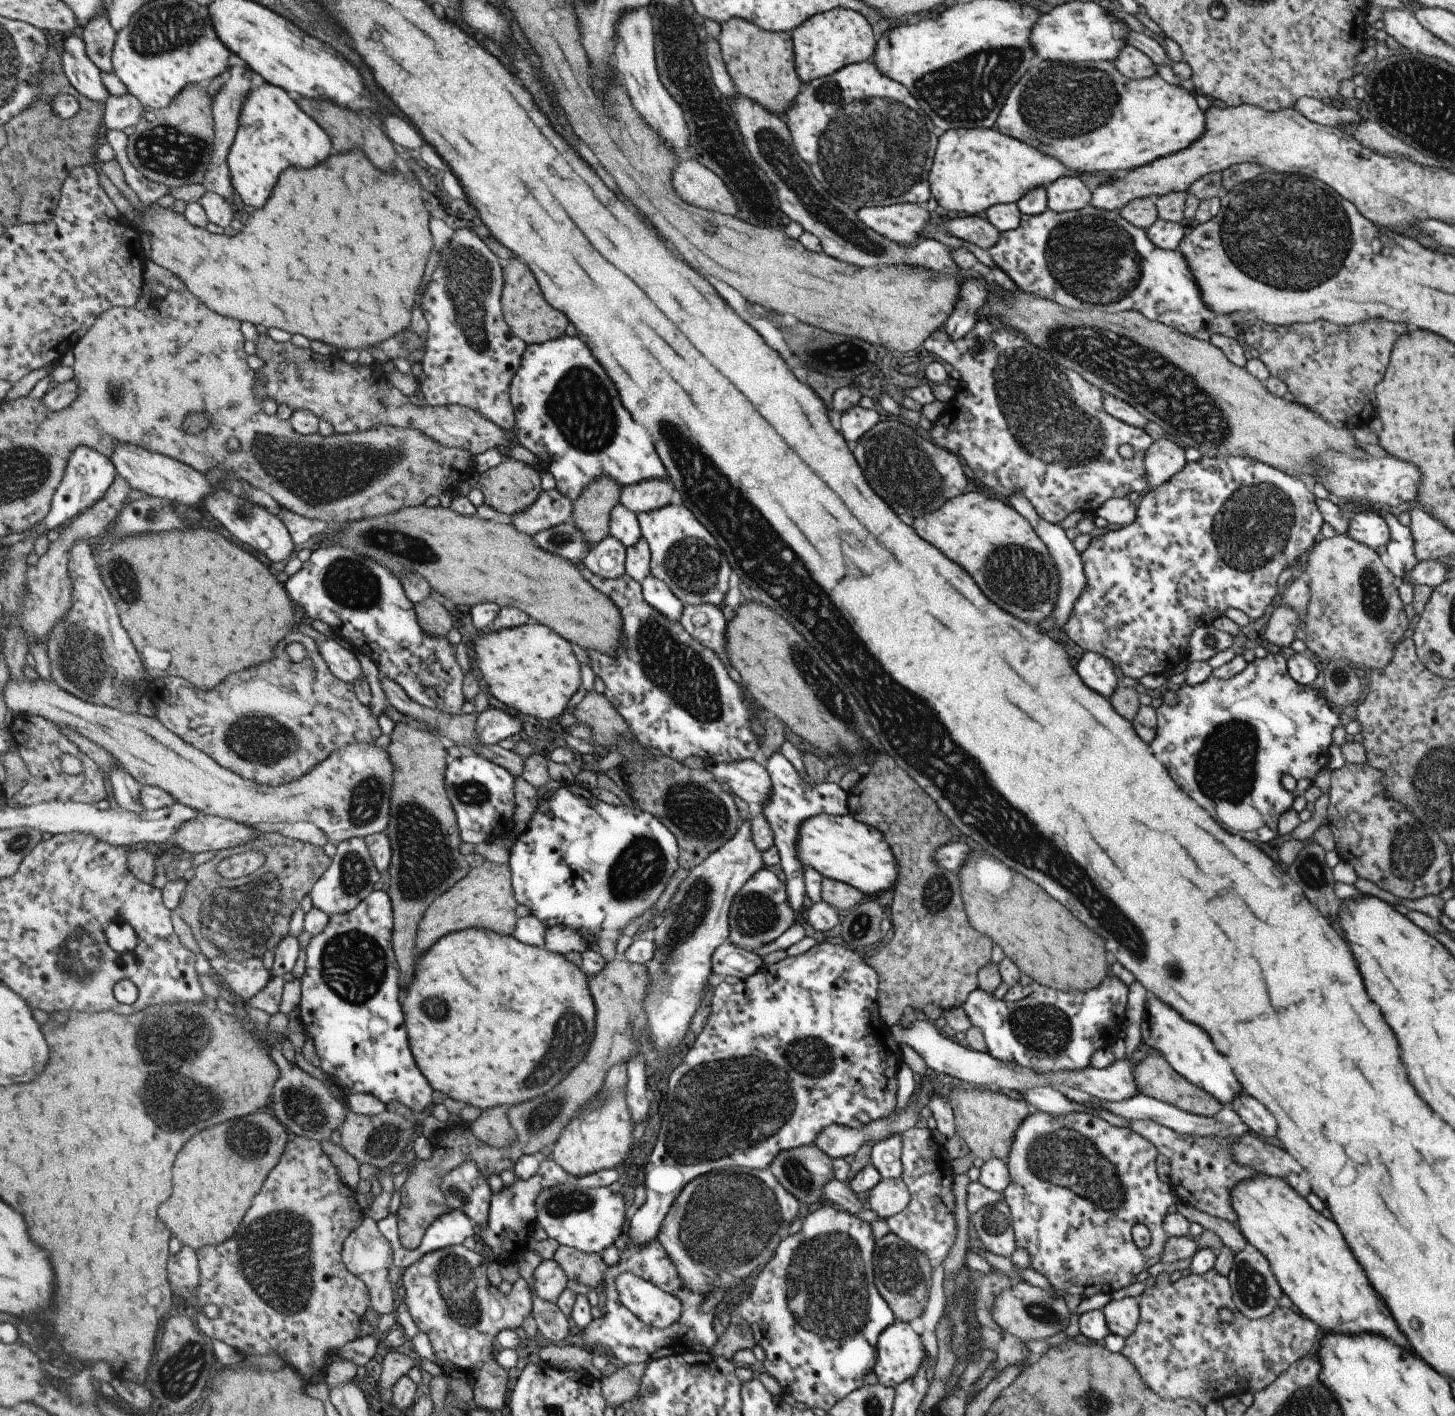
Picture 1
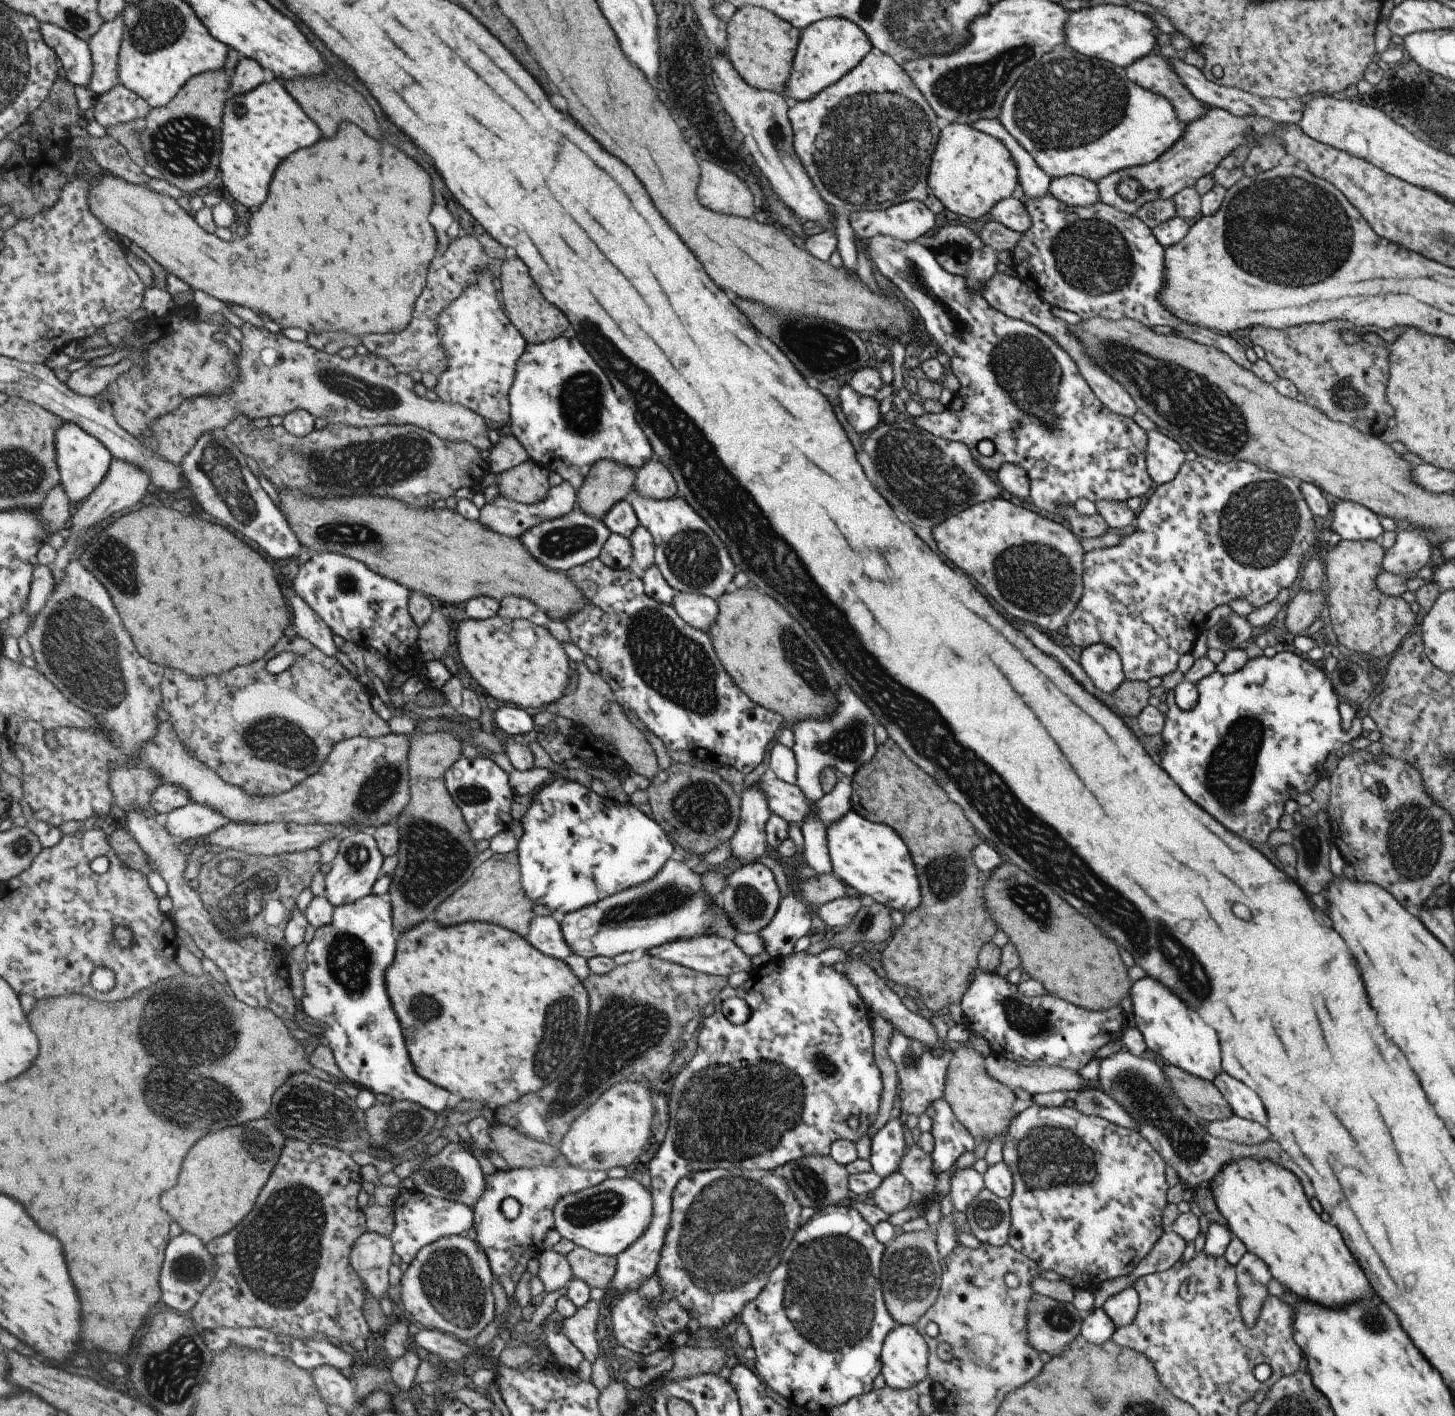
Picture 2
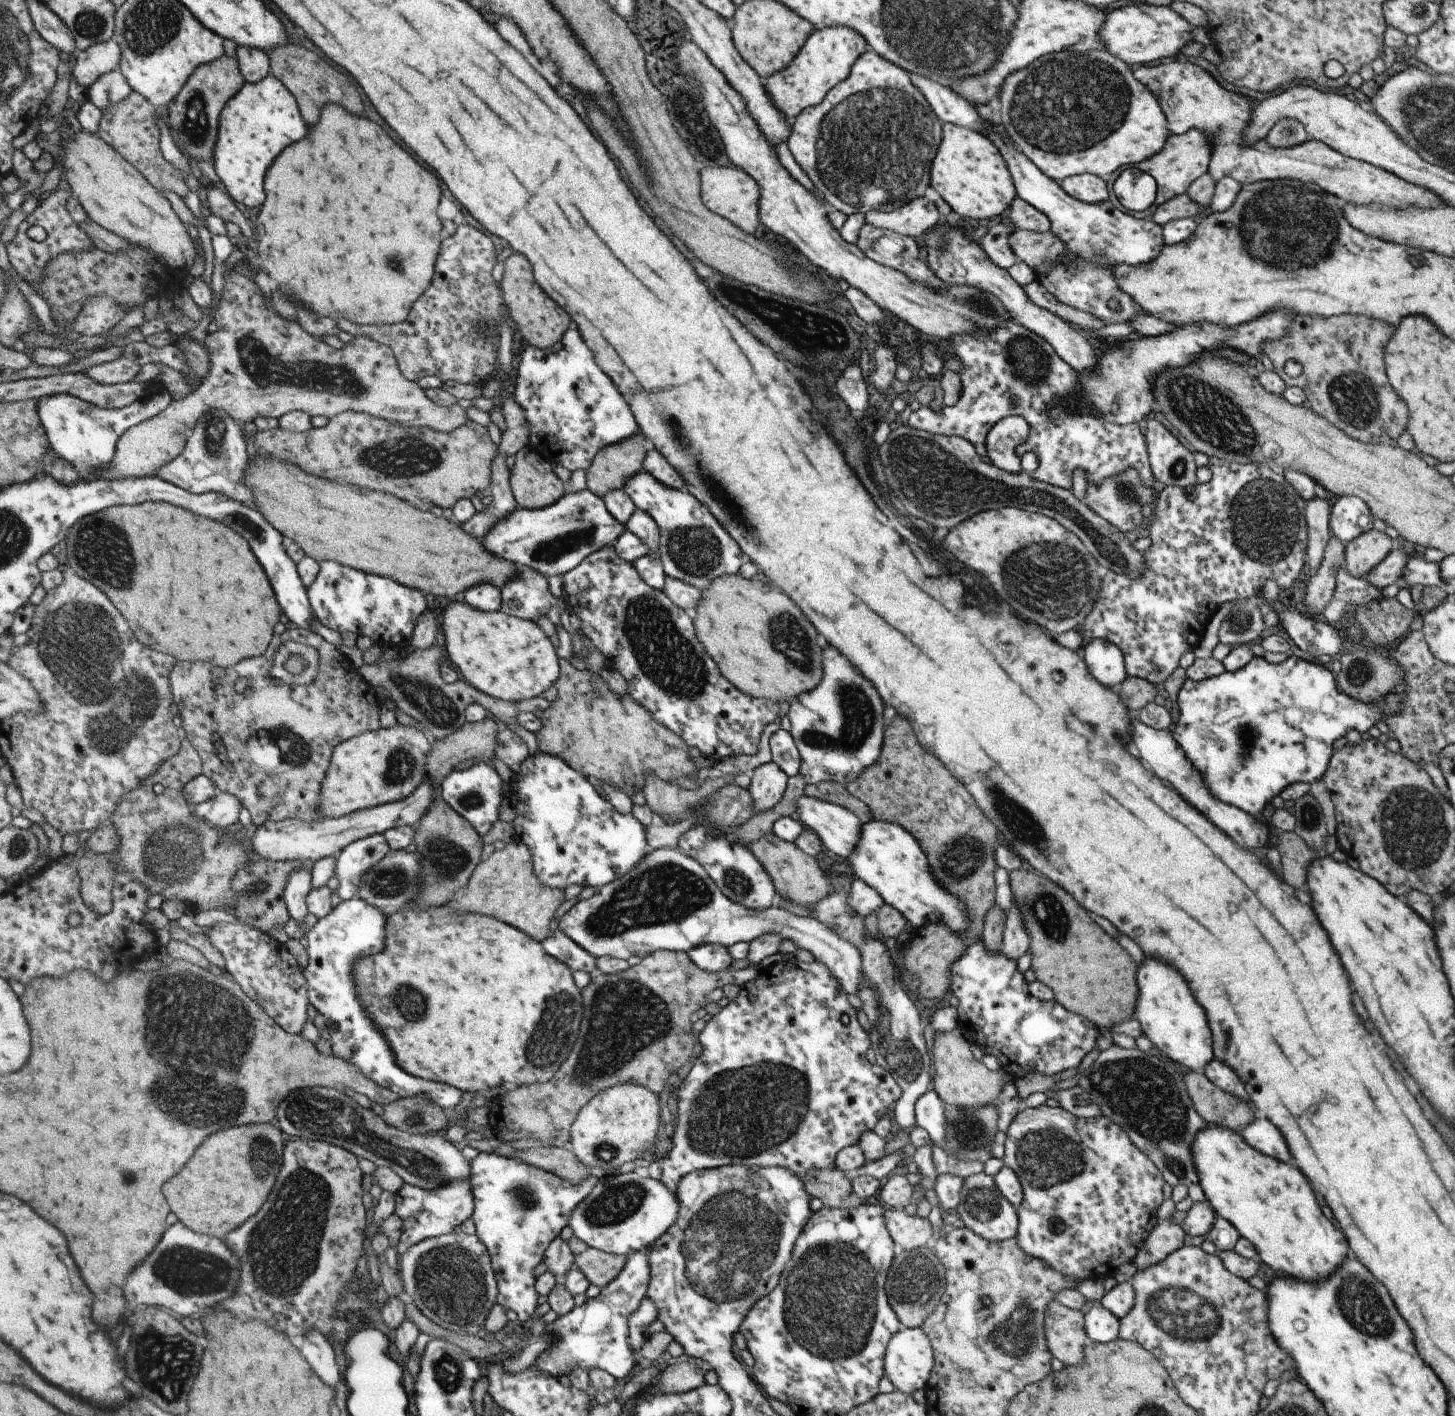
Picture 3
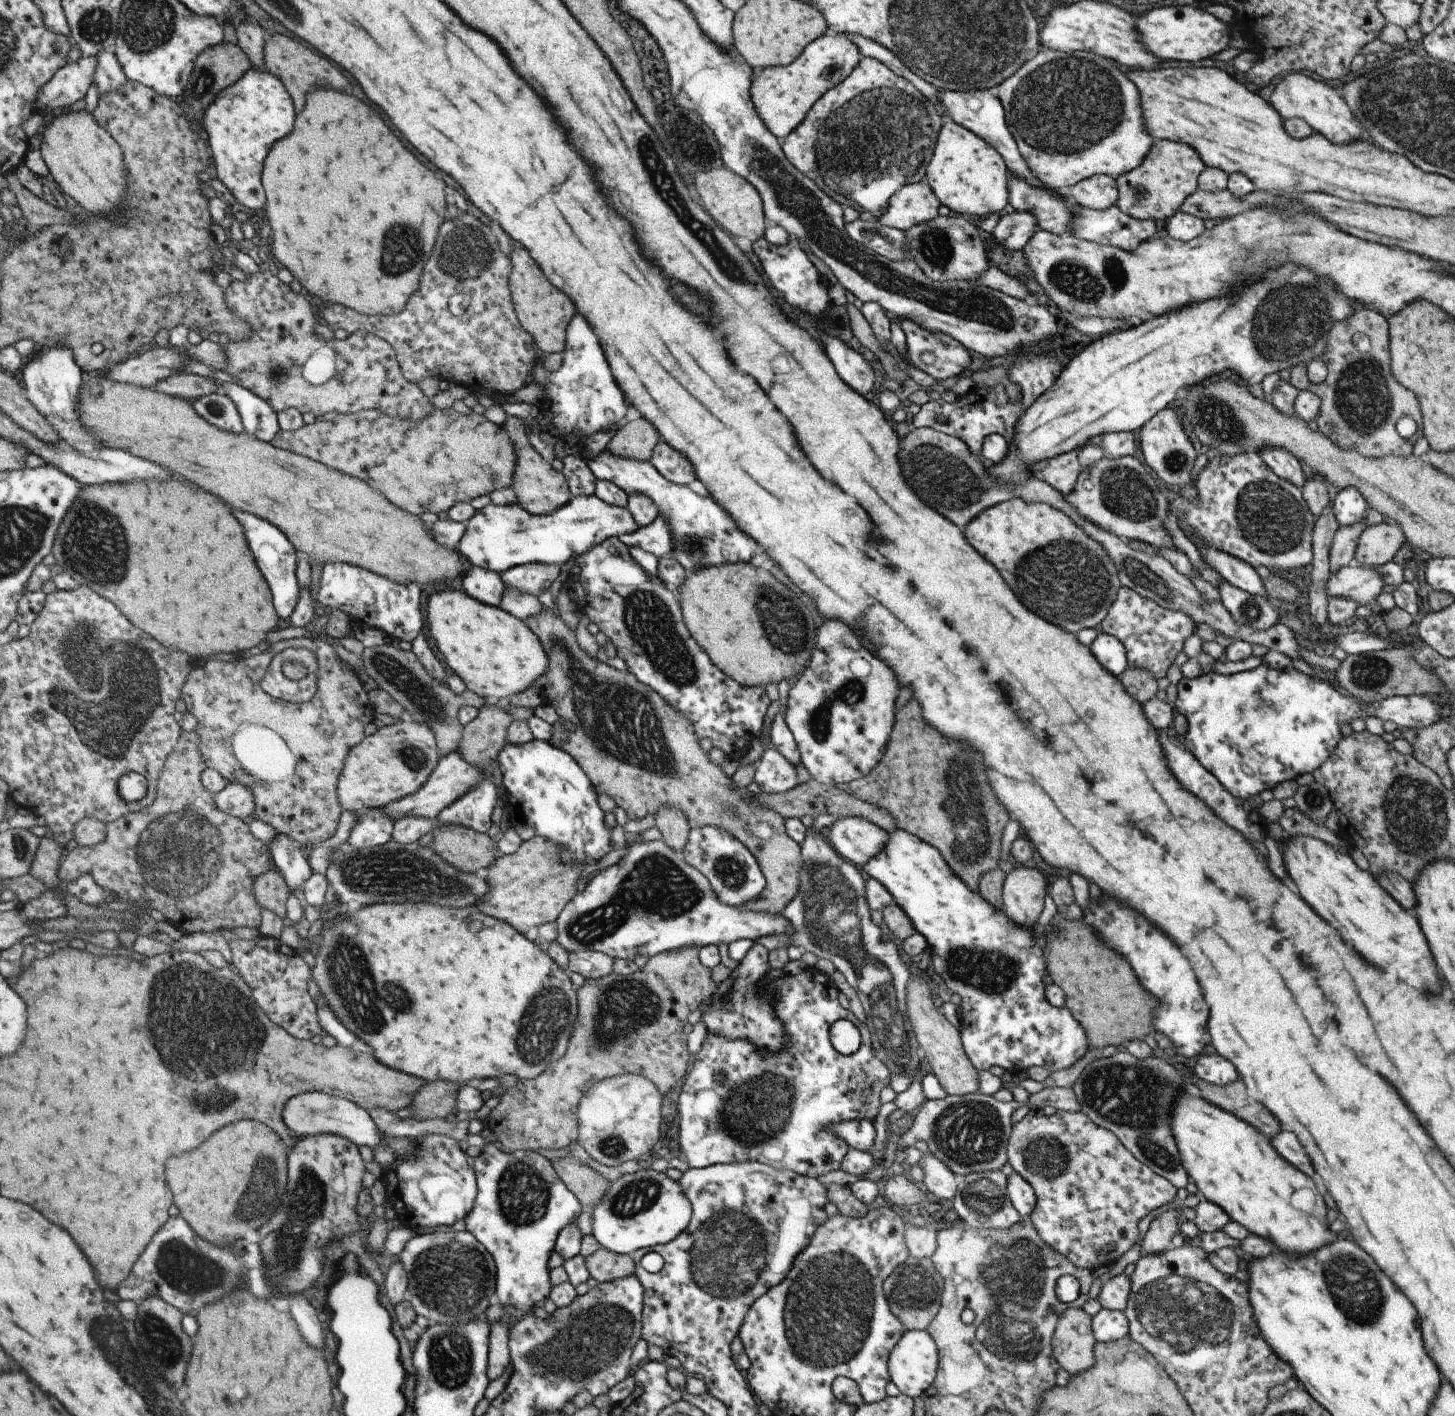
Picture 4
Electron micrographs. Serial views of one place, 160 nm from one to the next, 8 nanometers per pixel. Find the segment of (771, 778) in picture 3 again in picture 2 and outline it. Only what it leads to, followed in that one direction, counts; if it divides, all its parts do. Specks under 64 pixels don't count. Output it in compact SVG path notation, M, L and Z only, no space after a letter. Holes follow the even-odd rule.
M754 784L743 790L740 794L740 823L728 840L731 847L731 856L741 864L753 863L757 856L765 856L766 834L765 823L772 813L767 804L764 792Z

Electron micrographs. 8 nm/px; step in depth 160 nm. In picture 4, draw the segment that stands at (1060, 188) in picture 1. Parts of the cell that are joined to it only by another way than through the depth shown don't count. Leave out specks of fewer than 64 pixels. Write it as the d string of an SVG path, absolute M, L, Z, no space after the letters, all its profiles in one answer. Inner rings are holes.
M1104 174L1088 176L1077 184L1061 188L1059 192L1080 207L1094 211L1102 211L1115 205L1118 197L1115 178Z

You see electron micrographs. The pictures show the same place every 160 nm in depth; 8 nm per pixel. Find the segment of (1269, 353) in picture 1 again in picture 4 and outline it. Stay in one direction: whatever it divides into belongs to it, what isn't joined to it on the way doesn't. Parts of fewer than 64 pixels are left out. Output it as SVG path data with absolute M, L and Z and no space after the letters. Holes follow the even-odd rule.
M1361 308L1351 318L1333 323L1326 336L1325 350L1317 360L1323 361L1327 370L1325 379L1319 384L1311 384L1307 379L1307 363L1302 362L1289 370L1289 384L1299 390L1309 390L1319 397L1320 409L1312 426L1326 434L1336 447L1354 450L1367 458L1412 455L1415 440L1422 436L1421 414L1415 396L1399 386L1391 374L1385 318ZM1353 340L1369 340L1367 350L1359 350ZM1405 414L1419 422L1413 436L1407 440L1395 431L1395 422ZM1333 426L1336 432L1332 433Z

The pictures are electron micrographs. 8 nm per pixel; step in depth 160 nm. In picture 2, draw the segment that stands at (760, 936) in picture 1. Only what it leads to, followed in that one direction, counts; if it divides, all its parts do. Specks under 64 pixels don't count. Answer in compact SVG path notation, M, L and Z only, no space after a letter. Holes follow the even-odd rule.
M745 863L733 869L724 882L719 894L719 904L728 914L732 928L736 932L756 934L769 924L780 903L780 893L769 868L760 863Z

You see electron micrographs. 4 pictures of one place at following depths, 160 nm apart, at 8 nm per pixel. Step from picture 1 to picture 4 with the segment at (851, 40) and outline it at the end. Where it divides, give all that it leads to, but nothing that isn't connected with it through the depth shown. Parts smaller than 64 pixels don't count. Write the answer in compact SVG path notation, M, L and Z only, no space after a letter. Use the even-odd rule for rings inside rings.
M839 33L829 37L823 34L806 44L799 56L788 65L754 71L749 92L757 116L773 136L782 140L805 118L807 111L824 92L849 76L860 57L848 35Z

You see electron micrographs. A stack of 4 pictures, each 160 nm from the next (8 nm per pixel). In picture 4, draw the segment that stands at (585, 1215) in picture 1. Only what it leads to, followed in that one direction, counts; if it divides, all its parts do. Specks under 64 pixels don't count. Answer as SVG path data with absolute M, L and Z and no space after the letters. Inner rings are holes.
M641 1169L627 1173L609 1183L606 1195L592 1209L592 1235L598 1240L601 1248L620 1255L629 1255L633 1251L662 1245L673 1240L687 1226L691 1218L691 1205L684 1195L678 1181L668 1178L664 1172Z

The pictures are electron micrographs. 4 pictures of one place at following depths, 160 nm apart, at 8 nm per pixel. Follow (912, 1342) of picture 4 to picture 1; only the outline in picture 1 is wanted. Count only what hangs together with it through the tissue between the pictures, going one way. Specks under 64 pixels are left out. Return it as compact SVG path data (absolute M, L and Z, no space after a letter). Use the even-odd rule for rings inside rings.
M895 1320L878 1336L876 1344L876 1363L872 1368L880 1385L895 1388L903 1380L911 1378L919 1370L924 1360L925 1351L909 1323Z

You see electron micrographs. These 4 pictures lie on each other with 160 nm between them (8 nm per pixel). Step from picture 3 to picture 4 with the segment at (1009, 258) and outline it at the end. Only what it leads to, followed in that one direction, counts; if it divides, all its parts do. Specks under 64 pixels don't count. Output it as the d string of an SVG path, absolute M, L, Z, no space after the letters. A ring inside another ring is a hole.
M1013 211L999 217L989 238L1007 250L1021 251L1028 238L1039 229L1035 217L1030 212Z

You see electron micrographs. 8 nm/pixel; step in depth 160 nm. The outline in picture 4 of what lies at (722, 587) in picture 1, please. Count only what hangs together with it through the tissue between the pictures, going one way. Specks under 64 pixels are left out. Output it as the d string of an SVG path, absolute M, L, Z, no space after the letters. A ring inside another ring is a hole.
M582 448L578 454L596 479L611 481L627 494L637 491L652 500L658 514L668 524L672 538L672 556L681 564L685 573L699 567L714 567L723 563L749 563L757 548L755 542L749 540L747 534L739 532L731 518L709 498L701 498L687 485L672 483L663 478L649 461L618 457L605 449L592 457L583 458L585 450Z

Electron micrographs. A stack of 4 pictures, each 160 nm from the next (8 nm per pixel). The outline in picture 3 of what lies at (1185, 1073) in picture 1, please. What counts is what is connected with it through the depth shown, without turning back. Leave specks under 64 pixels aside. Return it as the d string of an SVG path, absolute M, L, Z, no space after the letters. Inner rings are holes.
M1145 956L1136 970L1136 986L1137 999L1135 1000L1133 1014L1140 1025L1142 1035L1151 1042L1152 1046L1163 1052L1166 1059L1189 1068L1189 1071L1194 1071L1197 1068L1203 1070L1203 1066L1213 1056L1211 1054L1211 1038L1209 1038L1211 1034L1209 1034L1209 1028L1207 1028L1207 1022L1205 1022L1205 1012L1199 1008L1199 1004L1191 996L1185 980L1179 976L1179 972L1175 972L1169 964L1163 964L1155 958Z

